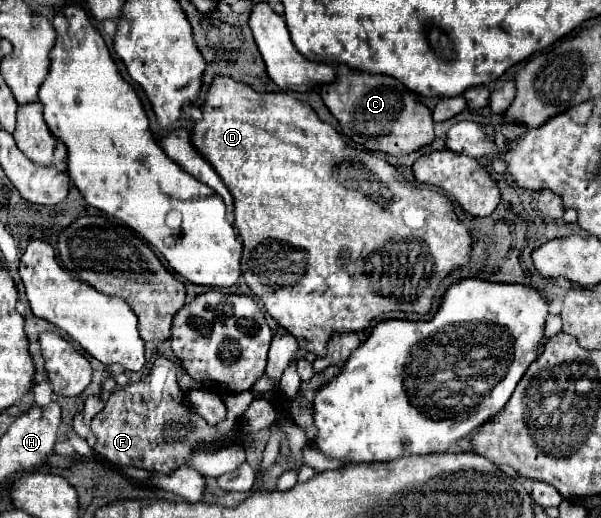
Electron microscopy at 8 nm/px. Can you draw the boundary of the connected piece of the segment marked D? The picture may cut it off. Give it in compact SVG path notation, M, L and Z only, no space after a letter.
M216 77L210 85L210 91L206 95L204 107L202 107L202 121L194 125L192 133L192 143L194 147L204 155L204 159L216 169L224 185L230 189L234 197L234 225L238 227L240 239L244 243L242 259L240 259L240 269L246 285L250 291L264 303L266 311L276 319L280 327L284 327L290 335L296 337L298 345L304 351L312 351L316 355L324 353L324 343L328 341L330 333L338 331L362 331L370 325L372 319L380 319L388 313L394 311L414 311L414 313L428 313L434 303L442 297L442 281L444 277L460 267L468 259L468 249L472 245L472 237L468 229L458 221L454 215L452 203L446 195L434 191L434 189L422 189L414 187L404 179L404 175L380 159L378 155L354 149L342 141L342 137L334 131L330 123L324 123L318 119L314 109L298 99L294 99L290 93L258 93L252 87L238 83L230 77Z

